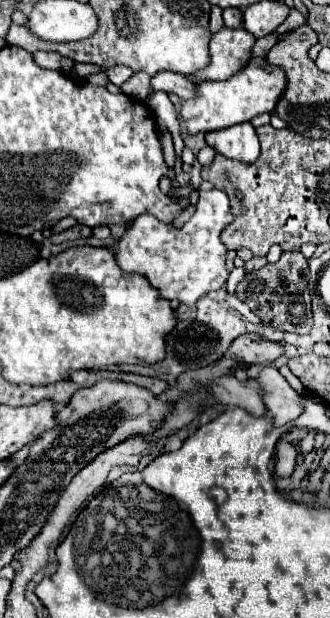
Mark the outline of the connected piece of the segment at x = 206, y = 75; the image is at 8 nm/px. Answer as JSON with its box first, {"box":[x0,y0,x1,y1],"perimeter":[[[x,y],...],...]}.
{"box":[190,29,256,83],"perimeter":[[[220,29],[210,39],[210,53],[212,61],[206,69],[196,71],[190,75],[196,83],[202,81],[222,81],[230,75],[238,73],[246,61],[252,59],[252,45],[256,43],[256,37],[252,37],[246,29]]]}

